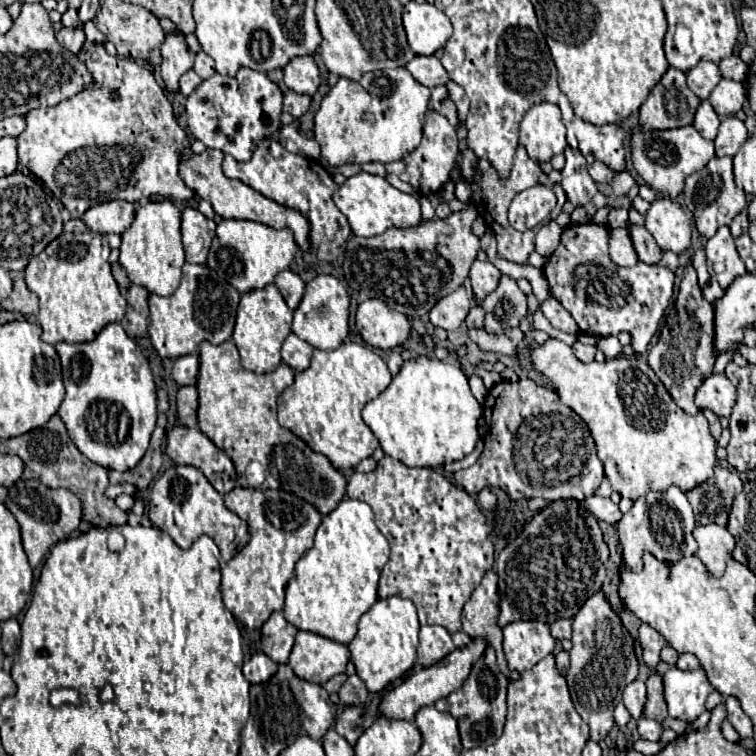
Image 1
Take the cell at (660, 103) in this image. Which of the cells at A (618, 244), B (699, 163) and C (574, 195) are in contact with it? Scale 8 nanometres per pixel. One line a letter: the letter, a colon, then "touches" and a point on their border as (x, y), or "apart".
A: apart
B: touches (661, 130)
C: apart

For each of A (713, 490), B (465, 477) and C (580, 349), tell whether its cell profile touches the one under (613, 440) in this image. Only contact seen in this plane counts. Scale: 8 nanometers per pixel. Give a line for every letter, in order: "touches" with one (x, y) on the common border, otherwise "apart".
A: touches (704, 480)
B: touches (585, 424)
C: touches (578, 358)

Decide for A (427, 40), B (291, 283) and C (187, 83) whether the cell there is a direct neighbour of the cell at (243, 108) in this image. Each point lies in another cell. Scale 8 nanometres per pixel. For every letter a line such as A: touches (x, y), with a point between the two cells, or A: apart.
A: apart
B: apart
C: touches (195, 89)

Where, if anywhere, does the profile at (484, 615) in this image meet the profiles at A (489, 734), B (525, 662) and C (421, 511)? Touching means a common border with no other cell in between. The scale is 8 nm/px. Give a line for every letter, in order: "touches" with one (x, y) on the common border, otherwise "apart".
A: touches (497, 663)
B: touches (503, 651)
C: touches (470, 596)

